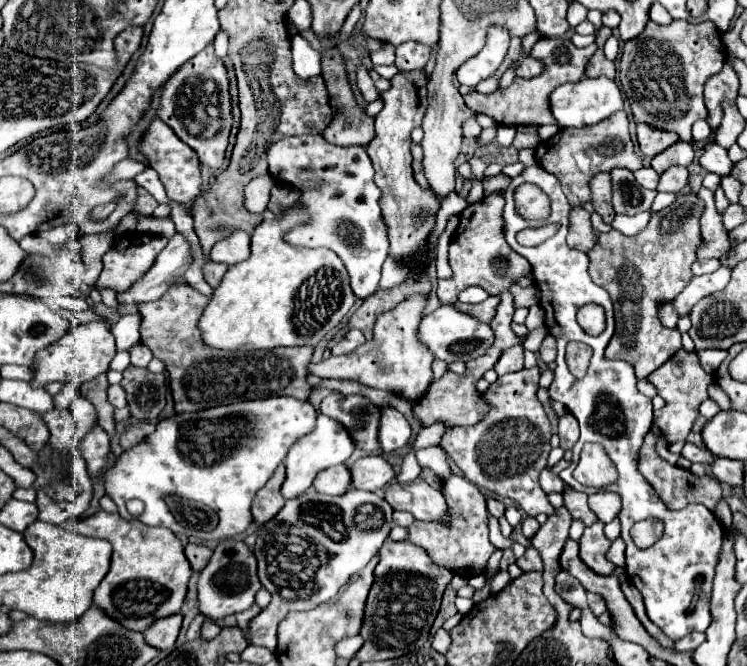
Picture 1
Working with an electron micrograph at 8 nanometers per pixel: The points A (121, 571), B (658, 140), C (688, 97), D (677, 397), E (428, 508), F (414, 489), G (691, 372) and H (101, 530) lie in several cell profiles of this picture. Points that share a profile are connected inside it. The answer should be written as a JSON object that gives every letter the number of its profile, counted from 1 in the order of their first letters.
{"A":1,"B":2,"C":3,"D":4,"E":5,"F":5,"G":4,"H":1}

